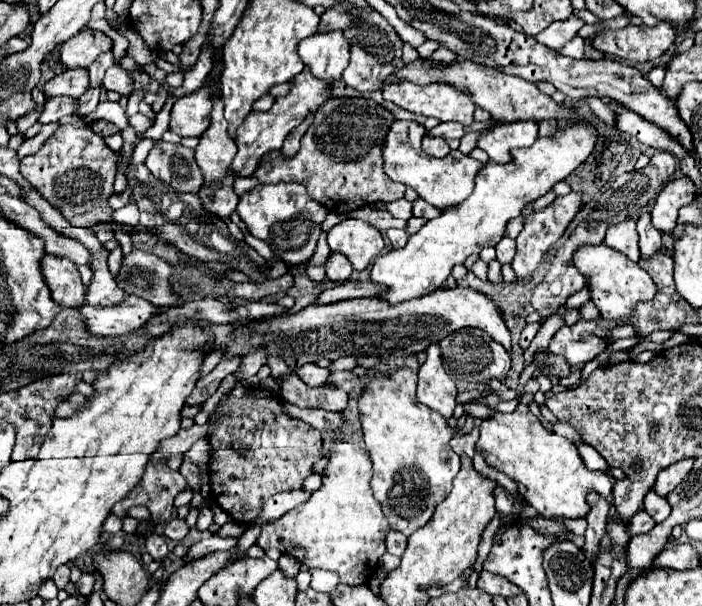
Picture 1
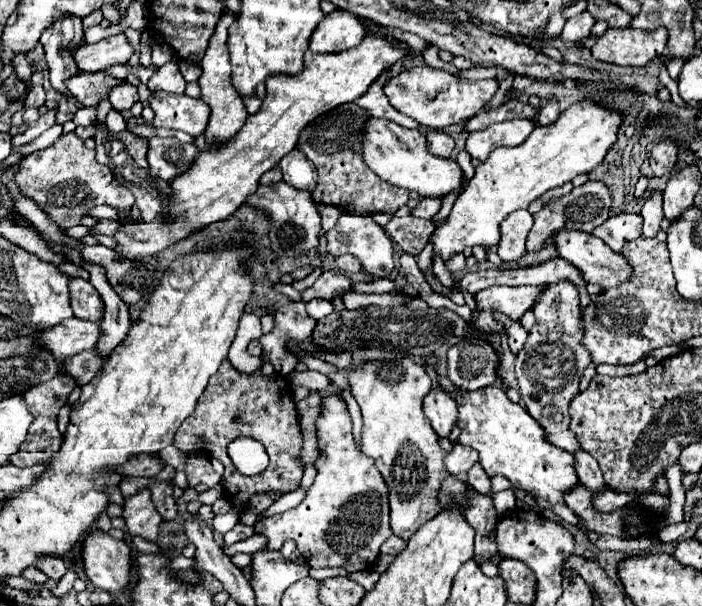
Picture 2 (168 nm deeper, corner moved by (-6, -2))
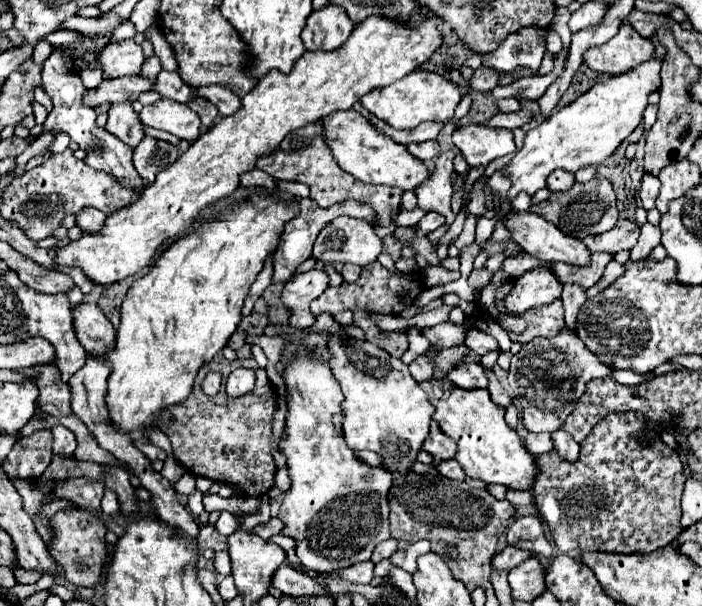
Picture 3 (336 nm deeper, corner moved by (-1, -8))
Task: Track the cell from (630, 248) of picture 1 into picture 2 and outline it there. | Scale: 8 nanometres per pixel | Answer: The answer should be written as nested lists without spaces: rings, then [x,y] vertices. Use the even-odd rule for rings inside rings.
[[[621,212],[621,214],[611,216],[603,226],[595,228],[593,234],[601,238],[615,252],[621,252],[621,248],[627,242],[637,240],[641,236],[641,226],[643,226],[643,218],[639,214]]]

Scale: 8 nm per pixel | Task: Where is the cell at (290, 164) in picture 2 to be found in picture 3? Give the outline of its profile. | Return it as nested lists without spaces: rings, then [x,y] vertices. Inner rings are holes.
[[[296,198],[300,212],[296,218],[292,218],[290,222],[286,222],[284,226],[284,234],[280,238],[280,248],[278,248],[278,262],[274,262],[274,282],[288,282],[294,274],[294,270],[312,256],[312,248],[316,242],[316,236],[320,234],[322,228],[328,226],[328,222],[332,222],[338,216],[352,216],[352,218],[362,218],[366,222],[374,220],[374,210],[370,210],[370,206],[362,204],[362,202],[344,202],[338,204],[338,208],[320,208],[312,198]]]

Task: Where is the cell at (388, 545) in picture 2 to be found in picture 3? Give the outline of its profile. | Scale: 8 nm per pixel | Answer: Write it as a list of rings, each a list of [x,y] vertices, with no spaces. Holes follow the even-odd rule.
[[[390,538],[390,540],[386,540],[386,542],[382,542],[382,544],[376,546],[376,550],[374,550],[374,554],[372,554],[372,562],[376,564],[376,562],[380,562],[382,558],[390,558],[396,550],[398,550],[398,540]]]

